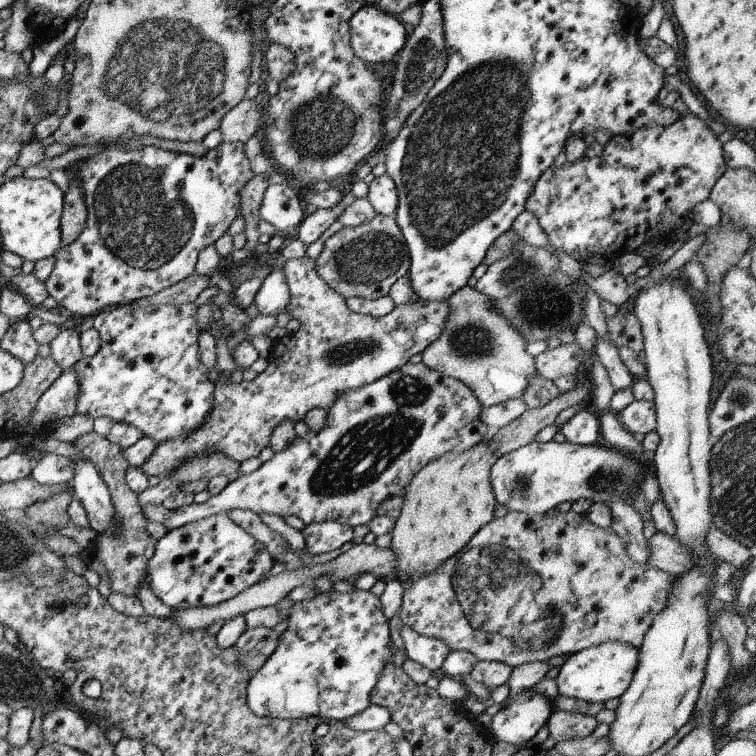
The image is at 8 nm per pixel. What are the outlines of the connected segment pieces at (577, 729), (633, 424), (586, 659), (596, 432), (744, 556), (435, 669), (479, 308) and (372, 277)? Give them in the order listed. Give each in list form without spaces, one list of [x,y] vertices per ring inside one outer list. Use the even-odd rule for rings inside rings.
[[[553,710],[546,722],[548,736],[555,742],[589,736],[597,724],[595,717],[559,710]]]
[[[633,400],[617,413],[617,417],[621,426],[631,434],[645,434],[656,430],[653,400]]]
[[[605,641],[570,655],[560,666],[555,682],[558,694],[590,703],[619,698],[631,682],[638,663],[638,649],[621,641]]]
[[[579,410],[569,418],[559,430],[569,441],[578,445],[599,443],[600,430],[598,420],[587,410]]]
[[[717,527],[708,528],[705,535],[707,548],[710,553],[718,560],[727,564],[733,564],[737,569],[737,574],[741,572],[741,566],[749,560],[751,551],[739,544],[735,539],[728,537],[724,532],[721,532]]]
[[[405,625],[401,626],[400,637],[406,658],[413,660],[413,664],[421,664],[421,668],[427,668],[433,675],[440,675],[442,662],[451,652],[442,640],[417,634]]]
[[[465,285],[447,300],[448,313],[440,335],[421,351],[421,362],[426,367],[462,382],[477,398],[482,407],[499,404],[509,399],[521,398],[525,387],[538,376],[534,358],[525,351],[524,336],[494,307],[492,299],[481,291]]]
[[[377,215],[363,224],[343,227],[328,237],[315,260],[317,274],[344,299],[378,299],[408,271],[410,256],[405,239],[393,216]]]

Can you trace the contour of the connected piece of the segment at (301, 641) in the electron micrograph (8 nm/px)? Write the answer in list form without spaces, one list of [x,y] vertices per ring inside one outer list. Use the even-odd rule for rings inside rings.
[[[370,591],[317,592],[309,600],[295,601],[285,614],[287,627],[278,636],[277,646],[265,662],[250,676],[246,684],[246,705],[258,717],[300,719],[317,717],[347,721],[370,705],[373,690],[385,663],[391,662],[395,648],[389,639],[388,620],[382,613],[380,600]]]

